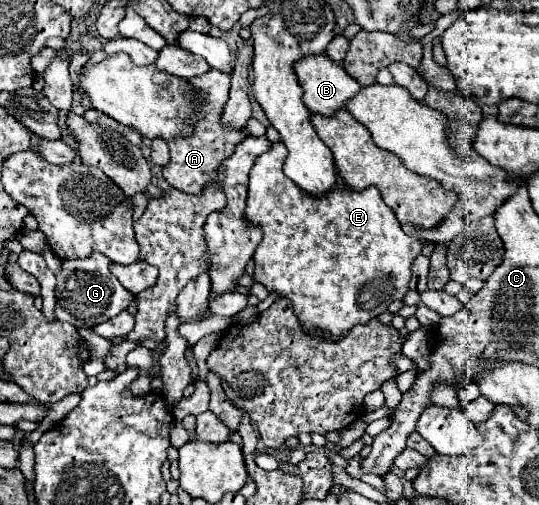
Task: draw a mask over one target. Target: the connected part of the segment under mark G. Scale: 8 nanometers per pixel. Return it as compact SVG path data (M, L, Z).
M92 253L88 259L68 259L62 261L60 273L56 273L56 305L54 305L54 317L58 321L68 321L74 327L94 327L98 323L104 323L112 315L122 313L130 301L134 299L132 293L124 291L120 283L116 283L116 277L108 269L110 259L98 253Z

